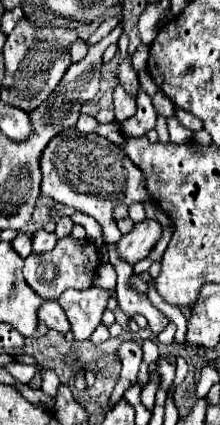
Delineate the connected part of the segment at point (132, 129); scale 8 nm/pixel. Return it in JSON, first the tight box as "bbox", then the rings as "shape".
{"bbox":[120,85,156,136],"shape":[[[139,85],[137,96],[137,112],[128,118],[128,122],[120,124],[120,132],[124,136],[144,136],[148,130],[152,130],[156,126],[156,110],[152,108],[150,96],[142,90]]]}

